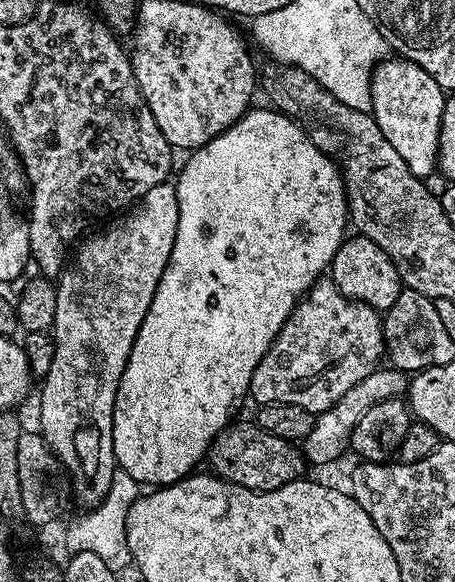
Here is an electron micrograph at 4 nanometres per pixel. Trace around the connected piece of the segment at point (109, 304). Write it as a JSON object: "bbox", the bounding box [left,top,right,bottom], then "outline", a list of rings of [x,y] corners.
{"bbox":[40,181,178,508],"outline":[[[169,181],[156,184],[156,188],[147,192],[137,205],[127,209],[114,220],[115,222],[107,230],[92,235],[90,239],[87,237],[77,247],[78,255],[76,250],[57,279],[56,320],[52,331],[55,358],[40,382],[42,384],[40,433],[70,475],[73,497],[75,499],[78,497],[86,508],[97,506],[98,501],[112,486],[112,476],[116,469],[112,444],[116,392],[120,376],[124,376],[132,344],[140,332],[140,324],[152,304],[152,296],[156,296],[160,276],[164,276],[164,268],[172,256],[172,244],[176,240],[178,223],[178,191]]]}

